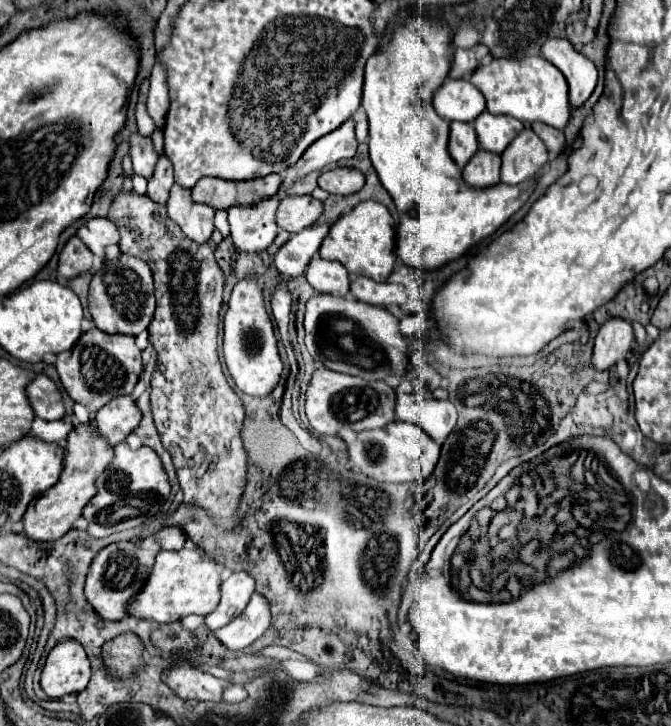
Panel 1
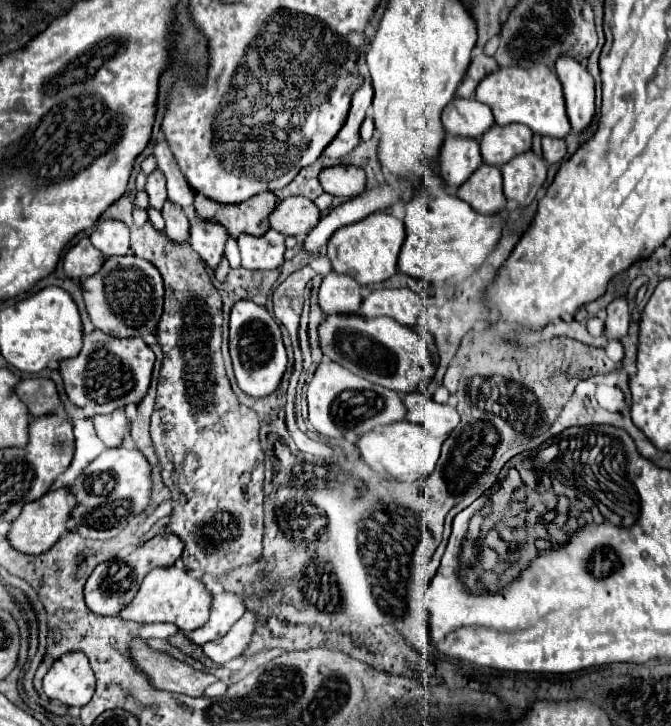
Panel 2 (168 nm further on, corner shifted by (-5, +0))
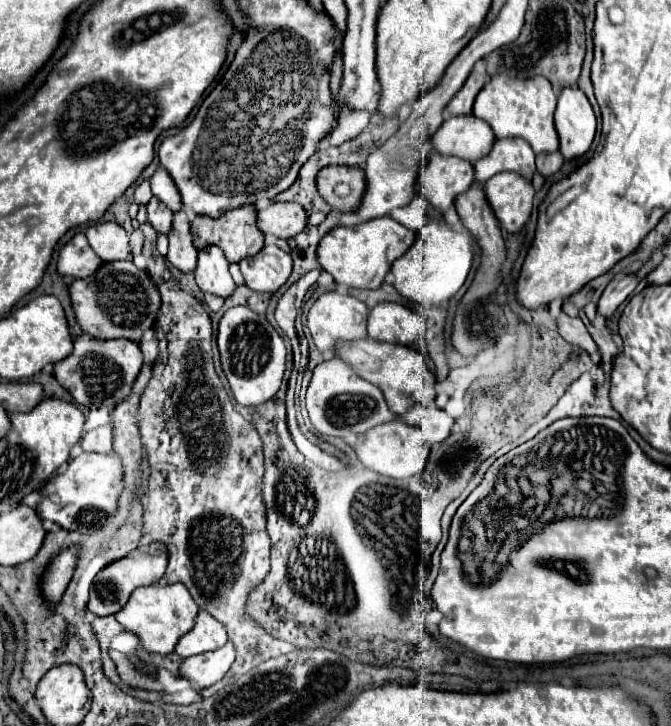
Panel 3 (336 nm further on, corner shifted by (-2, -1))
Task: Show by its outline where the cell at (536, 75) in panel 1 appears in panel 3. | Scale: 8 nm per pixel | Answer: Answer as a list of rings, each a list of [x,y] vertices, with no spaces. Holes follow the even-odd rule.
[[[496,74],[480,92],[474,102],[474,114],[490,122],[496,138],[518,136],[528,140],[536,154],[558,150],[558,132],[554,126],[556,94],[552,84],[542,76],[532,78],[512,78],[506,74]]]

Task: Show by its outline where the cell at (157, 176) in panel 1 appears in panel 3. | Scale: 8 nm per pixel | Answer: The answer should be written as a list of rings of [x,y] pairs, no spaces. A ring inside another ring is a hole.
[[[182,210],[174,212],[174,220],[172,220],[172,228],[168,232],[168,254],[166,258],[180,268],[182,272],[192,272],[196,268],[196,254],[198,250],[194,248],[192,242],[192,234],[190,234],[190,220],[186,218],[186,214]]]

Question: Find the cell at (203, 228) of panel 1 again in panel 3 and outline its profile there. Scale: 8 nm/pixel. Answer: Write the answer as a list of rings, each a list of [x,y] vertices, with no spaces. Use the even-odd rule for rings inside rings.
[[[214,244],[206,246],[204,250],[198,250],[198,266],[194,274],[196,274],[196,284],[204,292],[212,292],[226,298],[236,288],[228,272],[228,260],[224,258],[222,250]]]

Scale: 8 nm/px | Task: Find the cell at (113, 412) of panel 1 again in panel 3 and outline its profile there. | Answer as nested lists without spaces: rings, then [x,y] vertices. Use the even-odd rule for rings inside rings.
[[[104,424],[100,428],[94,428],[82,436],[80,442],[84,452],[100,452],[110,454],[112,452],[112,426]]]

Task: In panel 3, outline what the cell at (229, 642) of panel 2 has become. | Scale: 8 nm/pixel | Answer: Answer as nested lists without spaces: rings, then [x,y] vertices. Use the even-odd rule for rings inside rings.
[[[228,640],[222,648],[212,652],[202,652],[192,658],[186,658],[180,666],[182,678],[198,684],[200,688],[208,688],[218,682],[234,662],[234,644]]]

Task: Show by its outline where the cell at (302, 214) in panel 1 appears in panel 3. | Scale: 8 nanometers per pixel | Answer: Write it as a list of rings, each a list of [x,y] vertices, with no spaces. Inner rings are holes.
[[[270,202],[264,210],[258,210],[258,228],[264,234],[288,240],[288,238],[294,238],[296,234],[300,234],[306,226],[308,226],[308,214],[296,202]]]

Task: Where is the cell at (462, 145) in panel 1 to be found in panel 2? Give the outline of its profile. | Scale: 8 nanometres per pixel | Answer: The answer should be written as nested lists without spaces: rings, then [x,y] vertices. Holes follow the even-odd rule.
[[[447,135],[439,149],[437,167],[441,179],[449,187],[459,187],[467,181],[473,171],[483,163],[479,143],[469,137],[453,137]]]

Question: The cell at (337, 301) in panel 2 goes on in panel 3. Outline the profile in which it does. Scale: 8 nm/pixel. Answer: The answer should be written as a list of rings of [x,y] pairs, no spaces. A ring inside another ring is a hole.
[[[330,290],[318,296],[318,300],[312,304],[308,312],[308,328],[314,338],[314,344],[318,346],[320,352],[334,350],[336,340],[356,340],[366,336],[366,318],[368,318],[368,308],[362,300],[354,298],[352,294],[344,290]]]

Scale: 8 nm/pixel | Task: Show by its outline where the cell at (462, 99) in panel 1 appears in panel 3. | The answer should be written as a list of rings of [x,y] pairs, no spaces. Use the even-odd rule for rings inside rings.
[[[474,114],[446,118],[432,136],[436,152],[460,156],[470,162],[476,162],[488,154],[494,140],[496,138],[490,124],[482,118],[476,118]]]

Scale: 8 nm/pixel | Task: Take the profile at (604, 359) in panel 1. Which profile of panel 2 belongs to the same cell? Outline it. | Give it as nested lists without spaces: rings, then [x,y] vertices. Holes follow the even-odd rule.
[[[617,297],[607,305],[605,329],[611,339],[621,339],[629,329],[629,305],[625,297]]]

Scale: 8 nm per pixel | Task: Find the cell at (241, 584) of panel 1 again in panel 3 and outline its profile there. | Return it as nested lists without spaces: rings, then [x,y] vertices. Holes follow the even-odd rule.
[[[200,610],[196,618],[196,626],[178,640],[174,652],[180,658],[190,658],[194,654],[216,650],[224,646],[226,640],[228,640],[228,634],[224,624],[218,622],[210,612]]]

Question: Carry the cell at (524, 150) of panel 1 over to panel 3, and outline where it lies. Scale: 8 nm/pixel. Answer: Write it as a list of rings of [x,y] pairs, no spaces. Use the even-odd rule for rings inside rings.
[[[500,172],[486,180],[486,196],[502,222],[502,230],[520,232],[532,212],[532,182],[516,172]]]

